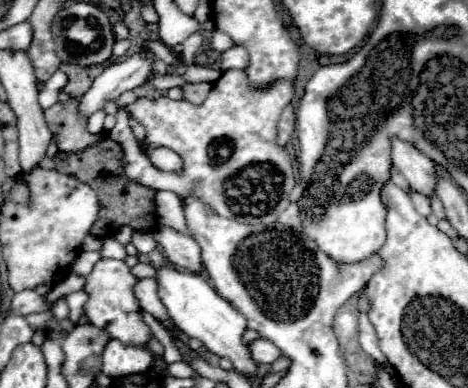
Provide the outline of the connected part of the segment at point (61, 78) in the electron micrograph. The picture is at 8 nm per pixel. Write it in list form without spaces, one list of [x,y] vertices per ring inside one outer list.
[[[55,71],[53,77],[45,83],[43,91],[39,93],[39,105],[41,105],[43,111],[45,111],[47,107],[51,107],[51,105],[57,103],[57,95],[59,95],[59,91],[65,87],[65,83],[67,83],[67,75],[65,75],[63,71]]]

